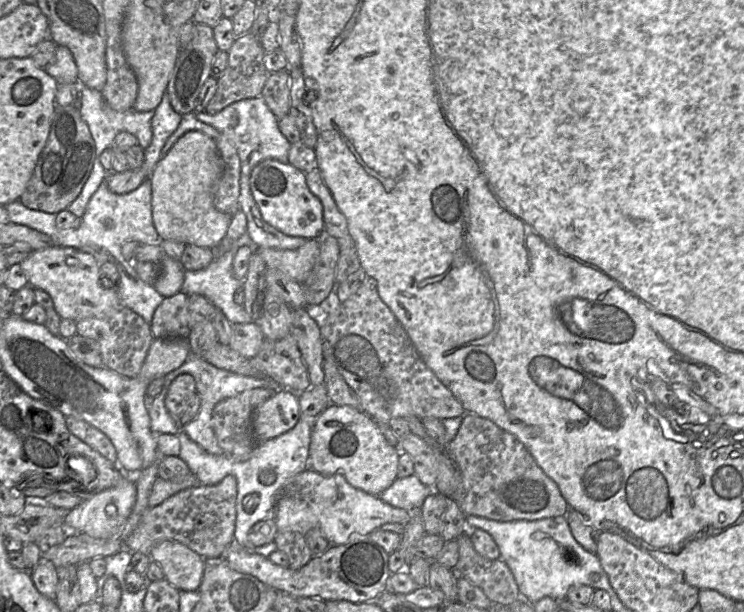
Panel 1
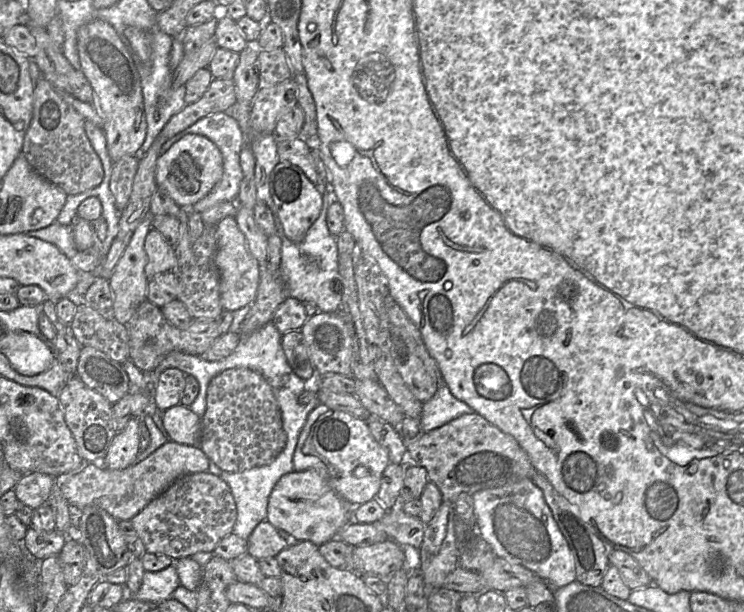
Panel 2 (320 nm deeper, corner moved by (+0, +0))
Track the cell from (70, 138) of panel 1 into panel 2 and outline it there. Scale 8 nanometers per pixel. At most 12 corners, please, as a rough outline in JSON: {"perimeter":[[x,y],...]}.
{"perimeter":[[44,77],[21,152],[66,194],[97,186],[84,120]]}

